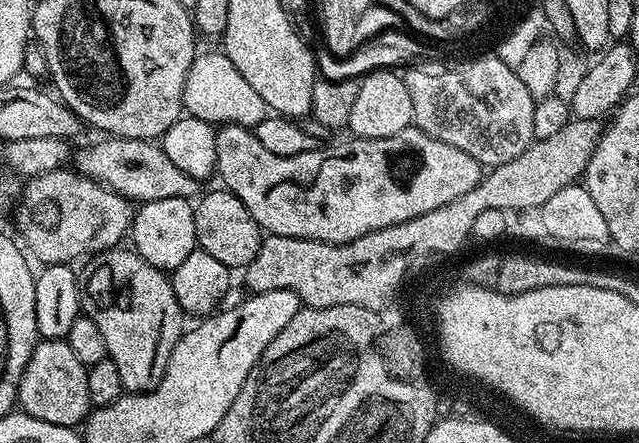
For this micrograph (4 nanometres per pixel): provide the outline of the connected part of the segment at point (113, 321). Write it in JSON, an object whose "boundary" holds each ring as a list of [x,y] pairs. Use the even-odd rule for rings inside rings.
{"boundary":[[[131,247],[109,248],[107,252],[99,253],[98,260],[101,260],[101,264],[82,280],[83,311],[94,318],[106,342],[108,359],[114,362],[114,366],[118,366],[125,393],[152,392],[162,382],[170,354],[185,331],[186,314],[180,308],[171,279],[161,269],[150,266],[150,262],[142,259]]]}

